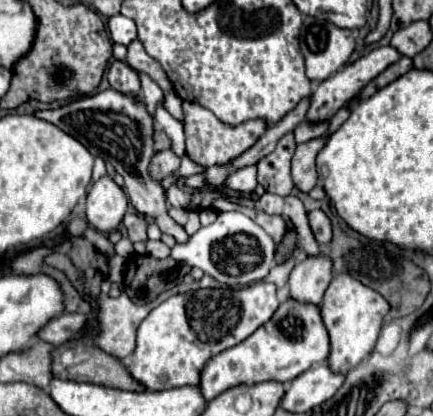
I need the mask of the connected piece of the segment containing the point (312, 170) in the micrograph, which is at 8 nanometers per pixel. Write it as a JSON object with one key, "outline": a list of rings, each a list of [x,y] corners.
{"outline":[[[324,133],[322,137],[300,143],[296,147],[296,153],[292,157],[292,181],[302,193],[310,193],[314,189],[314,185],[318,183],[314,159],[316,159],[318,151],[326,145],[326,141],[328,141],[328,135]]]}

